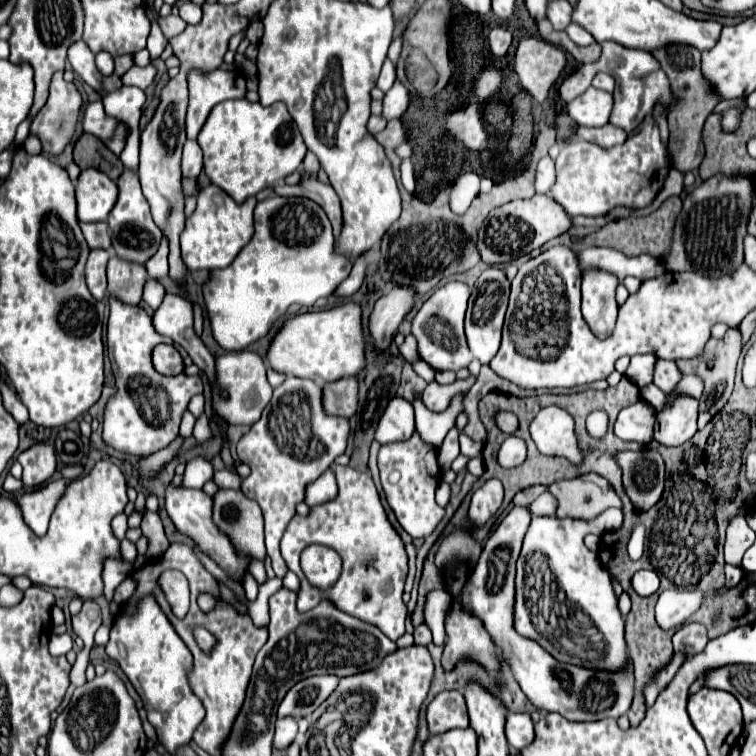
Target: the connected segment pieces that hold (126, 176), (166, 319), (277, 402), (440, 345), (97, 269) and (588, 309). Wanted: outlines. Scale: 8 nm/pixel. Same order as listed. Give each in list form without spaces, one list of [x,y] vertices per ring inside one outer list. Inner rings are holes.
[[[124,170],[124,174],[118,178],[118,188],[120,188],[118,202],[116,202],[116,206],[114,206],[114,210],[110,212],[110,218],[108,218],[110,236],[112,236],[112,250],[124,260],[132,260],[132,262],[144,264],[158,250],[160,240],[162,240],[162,232],[158,230],[156,222],[152,220],[150,204],[146,202],[144,194],[140,190],[138,176],[132,174],[130,170]]]
[[[166,294],[162,306],[152,316],[154,328],[170,336],[176,344],[180,344],[192,362],[202,368],[210,382],[214,380],[214,356],[208,352],[200,336],[194,332],[194,316],[192,316],[192,302],[178,294]]]
[[[294,376],[286,378],[286,382],[274,390],[270,404],[262,412],[262,418],[254,422],[240,438],[238,458],[252,470],[250,476],[242,480],[242,492],[250,500],[256,500],[262,508],[266,552],[278,578],[284,578],[288,572],[288,566],[280,554],[280,540],[296,512],[296,504],[304,500],[304,486],[316,480],[340,454],[344,454],[348,438],[350,422],[348,418],[326,414],[322,406],[322,386]]]
[[[448,282],[424,302],[420,312],[412,320],[412,334],[418,340],[420,358],[438,372],[444,370],[458,372],[462,366],[468,366],[472,362],[470,348],[466,346],[466,334],[464,334],[464,314],[466,314],[468,296],[470,290],[464,282]]]
[[[90,250],[88,262],[86,262],[86,284],[90,294],[96,300],[104,300],[106,296],[106,264],[108,264],[110,252],[106,250]]]
[[[588,270],[582,276],[582,314],[596,338],[608,338],[614,332],[618,304],[614,290],[620,282],[602,270]]]

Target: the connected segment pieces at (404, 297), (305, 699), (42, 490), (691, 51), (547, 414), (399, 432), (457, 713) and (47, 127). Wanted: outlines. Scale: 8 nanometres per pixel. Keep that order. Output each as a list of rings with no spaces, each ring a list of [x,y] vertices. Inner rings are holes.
[[[390,286],[390,290],[378,298],[374,312],[370,316],[370,332],[378,350],[386,350],[394,332],[398,332],[404,316],[414,308],[418,294],[408,286]]]
[[[312,676],[294,684],[278,708],[278,718],[292,716],[300,720],[310,716],[336,690],[338,682],[338,676]]]
[[[60,478],[60,480],[50,480],[48,484],[34,488],[30,492],[20,494],[16,500],[22,508],[26,524],[34,530],[34,534],[44,536],[48,530],[48,520],[58,504],[58,500],[64,496],[70,478]]]
[[[674,44],[662,50],[652,52],[666,72],[672,88],[672,106],[668,108],[668,126],[670,126],[670,150],[674,168],[698,168],[704,158],[702,146],[702,126],[710,112],[718,106],[720,96],[714,92],[710,82],[702,74],[702,58],[700,52],[692,46]]]
[[[548,406],[532,420],[530,434],[542,454],[562,456],[574,462],[574,466],[580,466],[584,462],[584,454],[578,446],[574,426],[574,420],[566,410],[558,406]]]
[[[400,396],[392,398],[378,422],[374,440],[378,444],[390,444],[408,440],[414,432],[414,410],[412,404]]]
[[[450,690],[438,694],[426,712],[428,718],[428,728],[432,734],[444,734],[452,728],[468,728],[468,710],[462,692]]]
[[[56,72],[48,102],[30,124],[30,136],[36,136],[40,142],[70,142],[82,114],[82,104],[74,82],[66,82],[62,72]]]

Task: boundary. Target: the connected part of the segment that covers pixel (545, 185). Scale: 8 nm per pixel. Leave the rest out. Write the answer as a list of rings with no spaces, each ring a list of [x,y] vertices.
[[[550,156],[542,158],[536,172],[536,192],[548,194],[550,186],[554,186],[554,160]]]

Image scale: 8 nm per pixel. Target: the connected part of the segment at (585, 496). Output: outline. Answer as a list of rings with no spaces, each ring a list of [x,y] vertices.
[[[582,474],[580,478],[574,478],[574,480],[560,480],[550,484],[548,490],[558,498],[558,518],[594,520],[598,514],[610,508],[612,500],[618,500],[610,482],[598,474]]]

